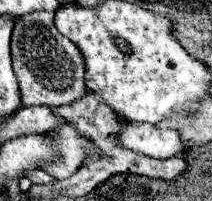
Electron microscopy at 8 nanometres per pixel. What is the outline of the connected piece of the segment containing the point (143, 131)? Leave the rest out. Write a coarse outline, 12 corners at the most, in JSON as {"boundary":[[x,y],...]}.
{"boundary":[[130,122],[120,144],[152,158],[182,150],[176,130]]}

